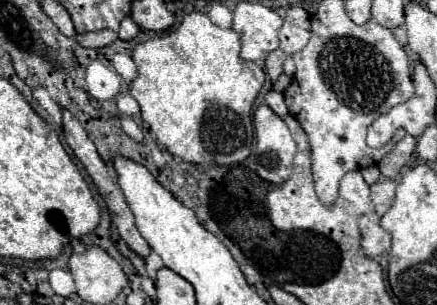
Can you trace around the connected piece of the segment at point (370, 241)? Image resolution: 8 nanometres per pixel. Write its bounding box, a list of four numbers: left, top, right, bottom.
[359,216,391,258]

